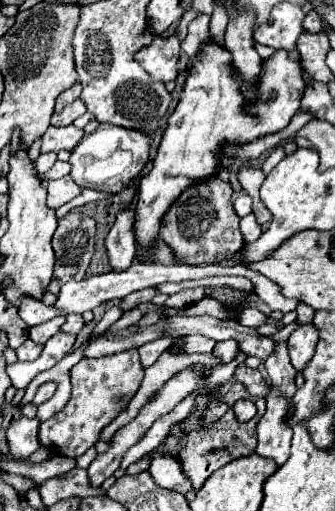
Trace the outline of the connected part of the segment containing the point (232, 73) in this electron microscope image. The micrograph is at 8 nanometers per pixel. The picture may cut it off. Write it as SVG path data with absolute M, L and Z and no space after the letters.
M214 40L204 42L186 78L180 102L168 118L152 168L138 184L138 196L134 202L134 238L140 252L150 252L154 248L162 216L184 190L218 176L218 170L224 168L224 144L248 144L288 126L298 112L306 90L302 62L292 60L286 50L276 50L262 62L262 72L254 86L250 86L254 100L246 98L244 88L244 80L234 68L232 54Z

